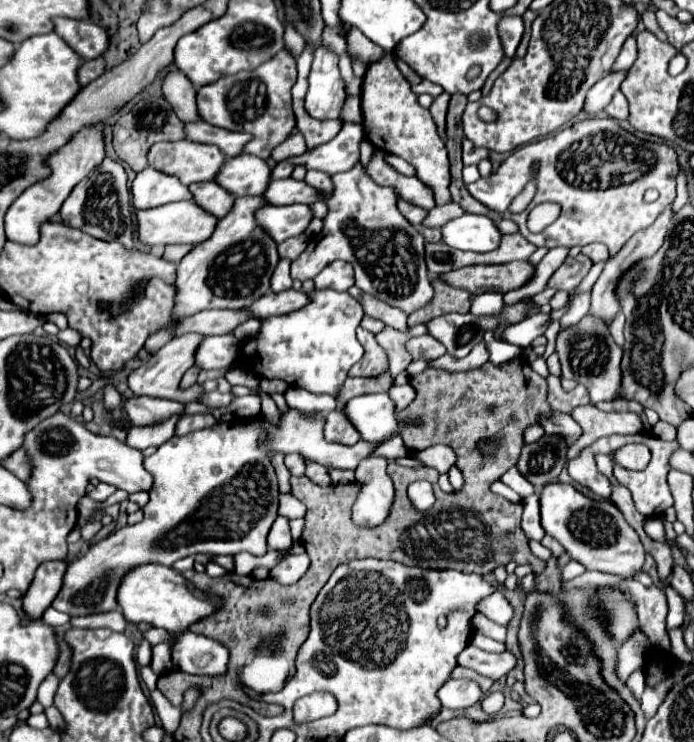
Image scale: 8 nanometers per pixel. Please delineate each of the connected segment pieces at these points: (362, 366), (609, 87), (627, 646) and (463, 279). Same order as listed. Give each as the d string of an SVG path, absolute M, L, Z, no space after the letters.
M363 327L357 329L357 339L365 349L365 355L359 363L355 363L349 371L351 377L377 377L389 369L389 357L385 349L377 343L375 335L371 331L365 331Z
M619 71L619 73L611 73L609 77L597 81L587 93L583 113L589 113L589 115L603 113L605 105L609 105L613 95L619 91L619 85L623 79L625 79L625 71Z
M641 629L627 643L621 645L621 649L617 651L617 665L615 665L615 673L621 681L627 681L629 675L643 665L647 649L649 641Z
M513 261L505 265L471 265L447 275L441 275L449 285L457 285L467 289L471 295L481 293L507 293L511 289L523 287L535 273L535 265L529 261Z

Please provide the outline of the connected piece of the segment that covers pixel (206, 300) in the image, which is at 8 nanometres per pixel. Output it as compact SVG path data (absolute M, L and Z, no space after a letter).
M263 195L237 197L233 209L217 223L213 237L195 245L183 257L177 269L175 323L203 309L243 309L269 291L269 279L277 267L279 253L277 243L257 225L255 211L261 205L267 205Z

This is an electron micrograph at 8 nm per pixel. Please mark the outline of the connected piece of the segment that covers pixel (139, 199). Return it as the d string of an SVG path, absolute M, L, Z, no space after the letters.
M147 167L145 171L137 173L131 185L131 195L133 195L133 205L137 209L151 209L193 197L189 187L181 185L177 177L161 173L153 167Z

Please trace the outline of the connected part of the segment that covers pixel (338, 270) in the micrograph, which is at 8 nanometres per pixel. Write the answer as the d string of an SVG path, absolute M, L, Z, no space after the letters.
M335 261L327 265L313 281L315 281L315 289L347 291L353 285L353 267L345 261Z

